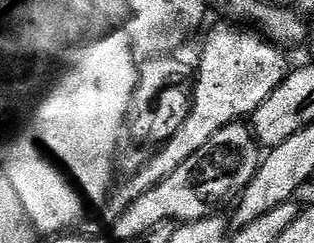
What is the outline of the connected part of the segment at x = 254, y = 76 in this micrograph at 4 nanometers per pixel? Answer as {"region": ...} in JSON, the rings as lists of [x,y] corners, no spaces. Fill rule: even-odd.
{"region":[[[217,26],[210,32],[201,50],[201,63],[195,66],[193,101],[183,124],[170,138],[165,139],[158,149],[162,150],[151,155],[149,163],[130,182],[122,186],[120,183],[112,191],[104,207],[109,220],[116,220],[139,196],[151,192],[155,184],[167,180],[167,176],[171,176],[171,172],[180,168],[189,157],[195,156],[195,152],[199,152],[199,148],[203,148],[203,144],[207,144],[215,132],[233,122],[248,119],[257,111],[259,104],[263,104],[263,100],[267,100],[267,96],[271,96],[271,92],[283,84],[285,75],[291,70],[291,65],[285,59],[286,51],[276,42],[250,30],[240,30],[237,26]]]}

